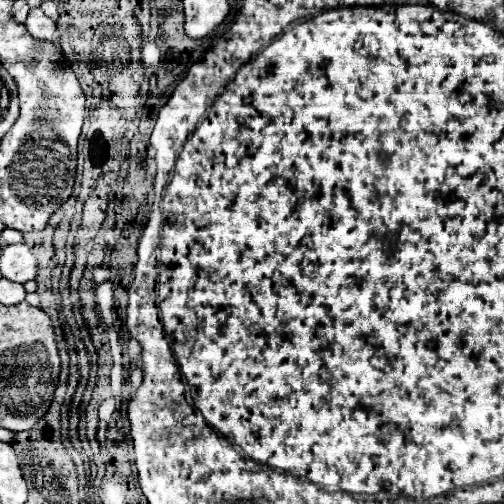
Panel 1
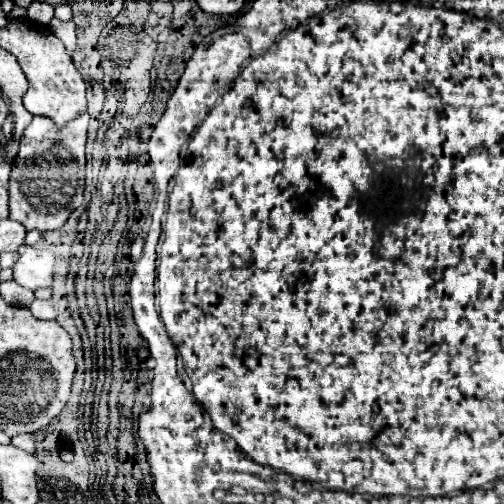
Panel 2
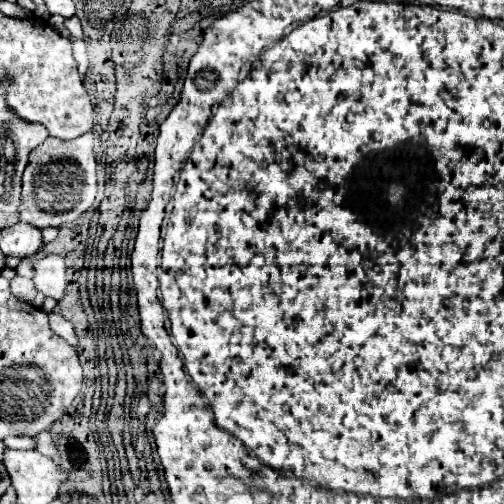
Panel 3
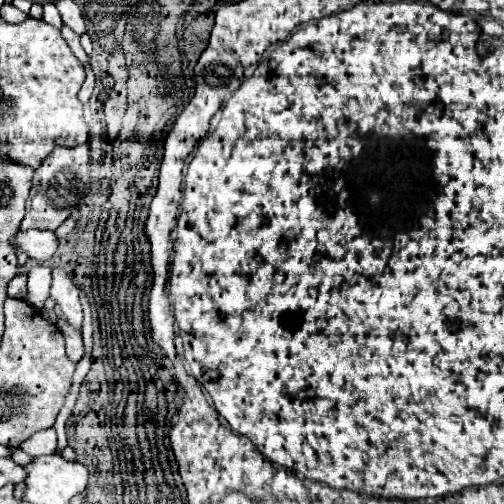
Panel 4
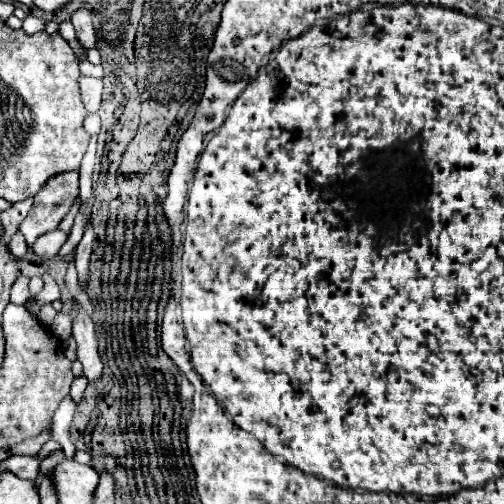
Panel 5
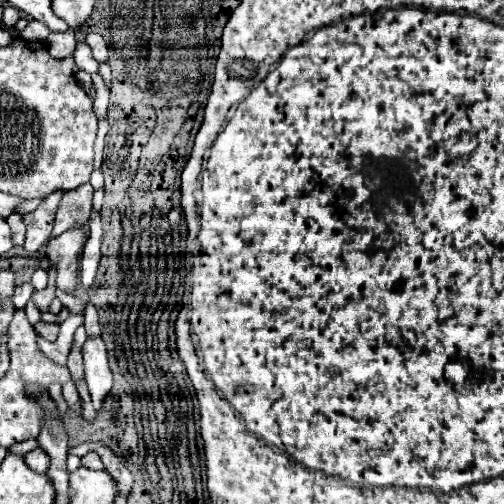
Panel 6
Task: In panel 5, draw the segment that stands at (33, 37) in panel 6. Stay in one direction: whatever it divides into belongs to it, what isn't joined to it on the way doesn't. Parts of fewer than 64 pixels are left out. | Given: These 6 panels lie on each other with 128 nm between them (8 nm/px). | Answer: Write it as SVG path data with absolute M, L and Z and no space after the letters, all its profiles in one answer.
M30 14L23 20L22 28L26 33L34 34L45 30L46 25L43 19L39 20L36 16Z

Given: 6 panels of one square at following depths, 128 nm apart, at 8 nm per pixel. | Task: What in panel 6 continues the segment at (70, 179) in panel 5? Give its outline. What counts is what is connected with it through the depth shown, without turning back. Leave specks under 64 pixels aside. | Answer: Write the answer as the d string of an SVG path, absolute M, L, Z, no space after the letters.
M62 190L52 192L34 212L24 216L24 222L28 226L26 242L24 242L26 252L38 252L46 244L46 240L52 232L52 226L54 226L54 216L56 216L62 194L64 194Z

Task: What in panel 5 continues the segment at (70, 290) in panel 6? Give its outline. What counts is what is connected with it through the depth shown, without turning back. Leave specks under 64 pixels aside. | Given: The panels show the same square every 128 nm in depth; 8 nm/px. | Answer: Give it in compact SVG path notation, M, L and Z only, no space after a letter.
M54 230L54 232L48 232L48 234L40 236L40 238L36 240L36 244L32 246L32 250L34 250L38 256L42 256L42 258L54 258L66 240L68 240L68 234L66 234L66 232Z

